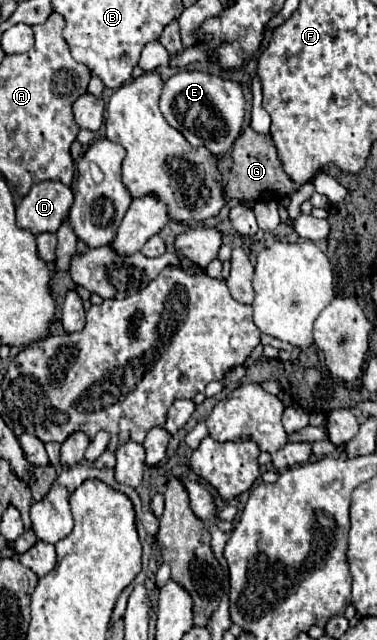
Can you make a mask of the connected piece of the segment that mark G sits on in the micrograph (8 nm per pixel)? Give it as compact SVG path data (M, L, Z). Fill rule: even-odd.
M251 127L243 129L241 137L233 145L233 167L229 171L225 193L239 201L271 201L285 197L293 189L297 189L297 185L281 169L273 139L269 135L259 135Z

